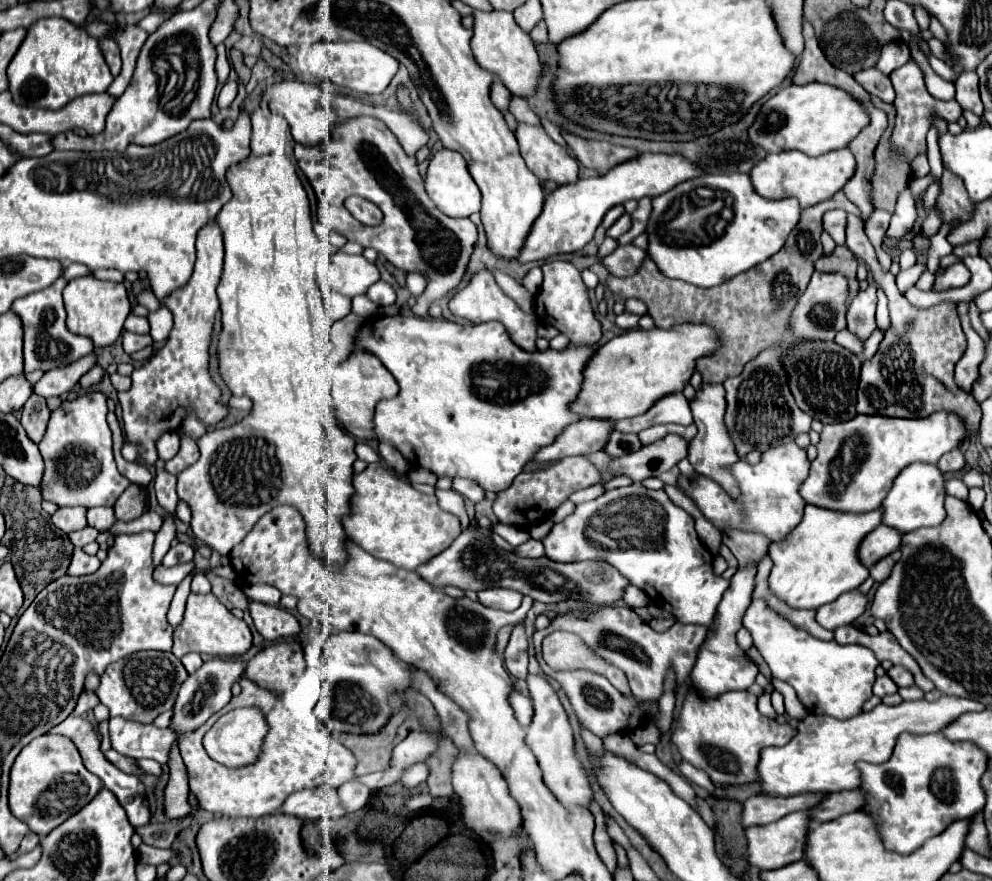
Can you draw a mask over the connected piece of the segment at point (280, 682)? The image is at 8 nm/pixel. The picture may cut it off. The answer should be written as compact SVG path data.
M274 643L248 661L246 677L252 677L258 685L266 685L268 689L284 695L292 689L304 669L306 661L302 643Z

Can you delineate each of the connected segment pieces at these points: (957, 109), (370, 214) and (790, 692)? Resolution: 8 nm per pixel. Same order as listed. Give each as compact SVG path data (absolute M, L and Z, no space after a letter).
M908 61L908 65L896 69L890 75L890 79L892 79L894 89L896 89L894 105L896 105L896 111L898 111L896 127L894 127L894 133L892 133L892 143L896 147L894 159L896 161L904 159L904 161L910 163L916 155L926 151L926 133L932 127L932 121L936 117L940 117L944 121L958 121L958 117L962 115L962 107L956 101L938 101L938 99L934 99L926 91L924 75L922 75L922 71L918 69L918 65L914 61Z
M348 197L344 201L344 205L352 213L352 217L358 219L360 223L364 223L364 225L378 225L382 221L380 209L374 203L362 199L362 197Z
M770 677L770 681L772 681L774 689L776 689L776 691L780 691L780 693L784 695L786 715L788 715L788 717L792 717L792 719L804 719L804 717L810 713L810 711L800 703L800 699L796 697L796 691L794 691L788 683L784 683L784 681L776 679L776 677Z

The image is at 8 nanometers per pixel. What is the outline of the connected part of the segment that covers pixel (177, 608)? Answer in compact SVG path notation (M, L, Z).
M188 575L188 577L178 585L176 595L174 595L172 603L170 603L170 609L168 609L168 623L170 623L172 627L176 627L176 625L182 621L186 597L188 597L188 593L190 593L190 579L192 579L192 577Z

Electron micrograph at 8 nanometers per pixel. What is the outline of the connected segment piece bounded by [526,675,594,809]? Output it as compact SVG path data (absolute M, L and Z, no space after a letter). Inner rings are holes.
M527 675L528 691L530 699L534 705L534 717L532 723L526 729L526 745L534 753L540 769L542 769L542 779L546 787L552 791L556 799L568 809L572 807L584 807L588 809L590 803L594 801L588 771L584 769L582 761L576 755L576 745L574 745L574 735L570 729L568 715L554 691L554 687L540 675Z

